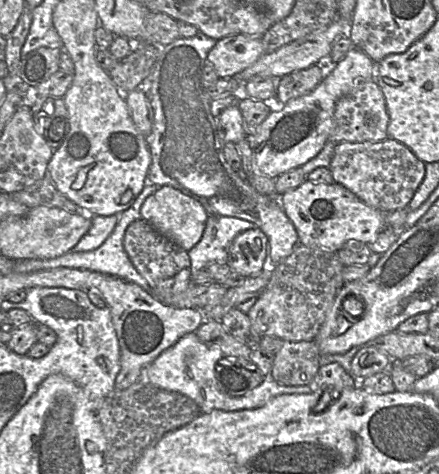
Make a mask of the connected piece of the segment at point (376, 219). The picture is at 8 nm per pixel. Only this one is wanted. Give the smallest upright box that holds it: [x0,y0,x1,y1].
[280,179,384,252]

